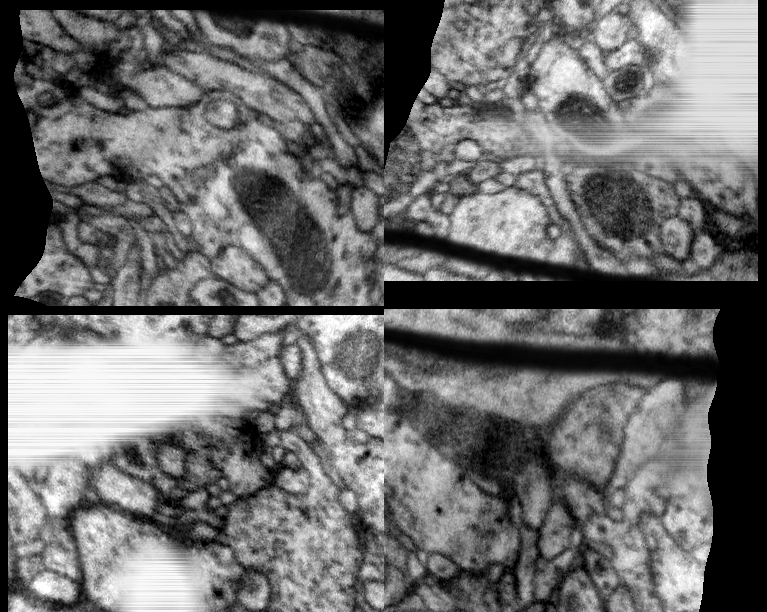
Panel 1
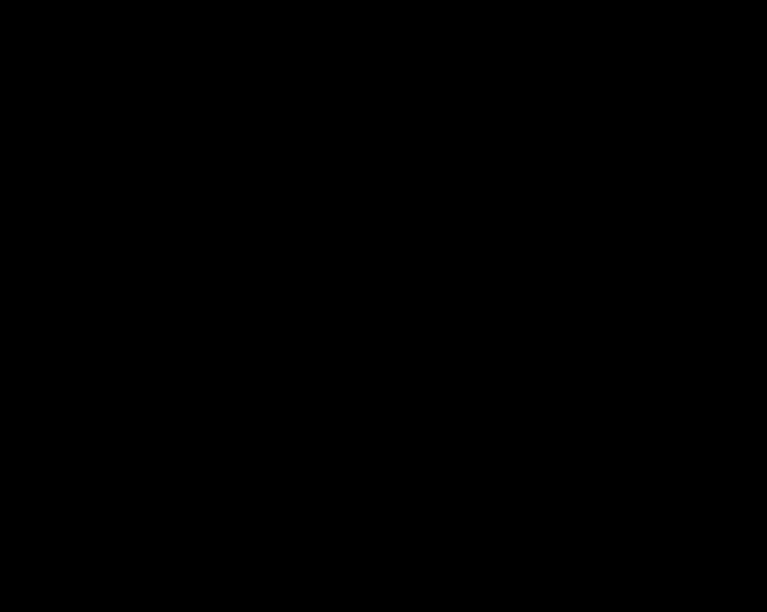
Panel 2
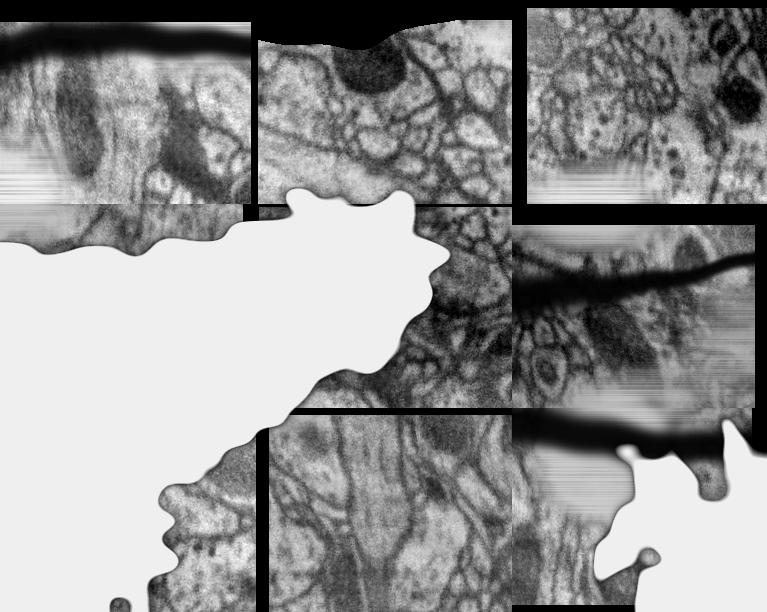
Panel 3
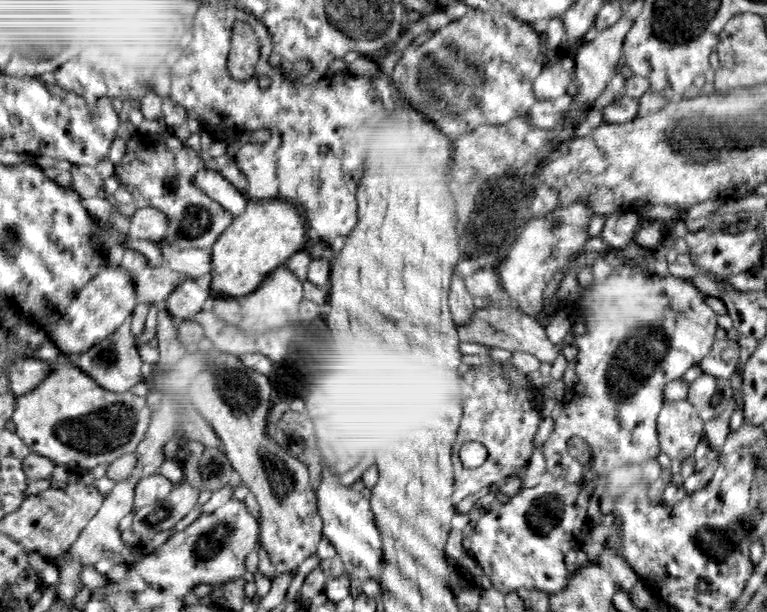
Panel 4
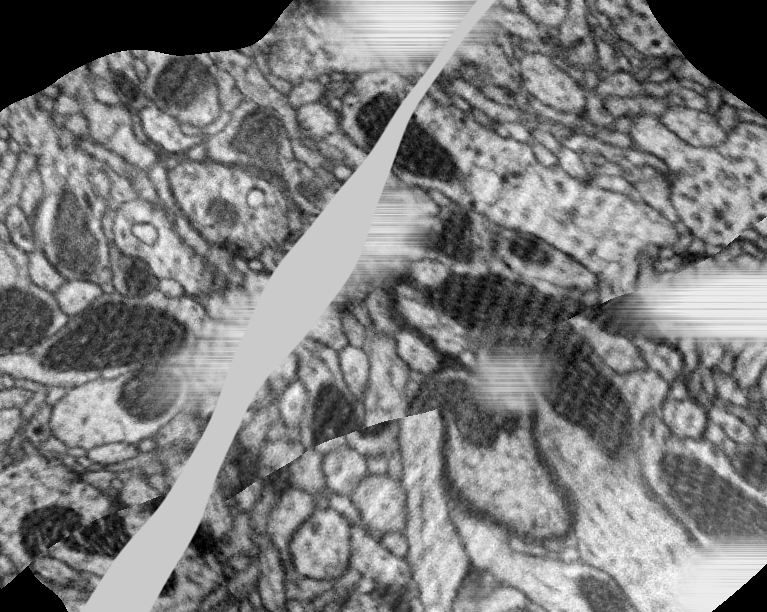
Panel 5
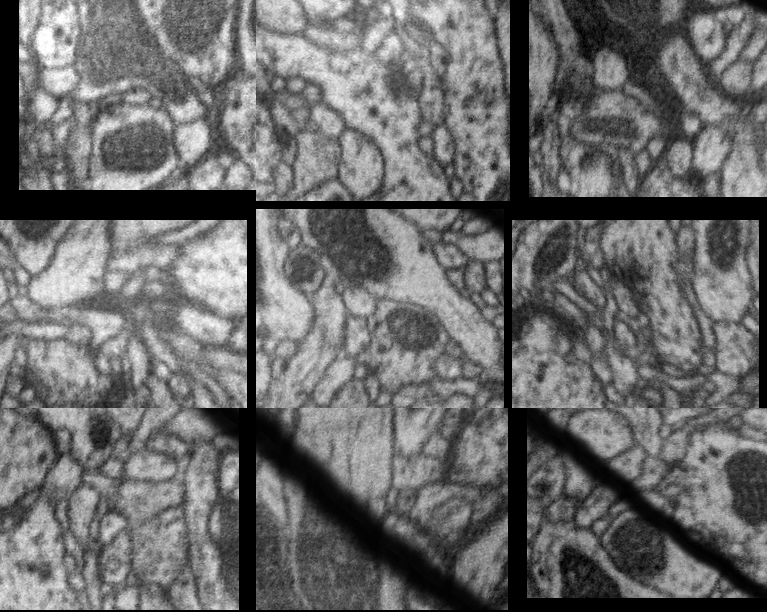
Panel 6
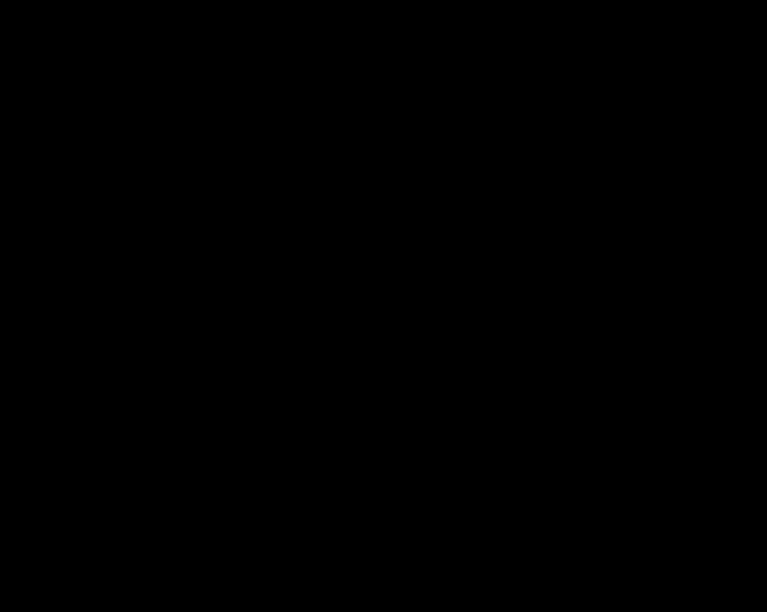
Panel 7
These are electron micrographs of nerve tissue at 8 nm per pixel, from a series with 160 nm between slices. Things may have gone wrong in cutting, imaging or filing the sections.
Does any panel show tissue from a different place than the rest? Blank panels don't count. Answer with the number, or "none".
none

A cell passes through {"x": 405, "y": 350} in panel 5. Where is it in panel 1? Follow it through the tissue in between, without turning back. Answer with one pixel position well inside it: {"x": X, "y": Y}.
{"x": 49, "y": 585}

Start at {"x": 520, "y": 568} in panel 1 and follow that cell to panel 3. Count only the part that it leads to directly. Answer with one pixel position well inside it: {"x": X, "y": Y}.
{"x": 460, "y": 161}

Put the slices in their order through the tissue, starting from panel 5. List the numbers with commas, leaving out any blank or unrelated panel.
5, 6, 1, 3, 4

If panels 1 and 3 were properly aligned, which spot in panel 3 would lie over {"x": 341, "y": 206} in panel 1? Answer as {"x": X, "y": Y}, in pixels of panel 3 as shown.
{"x": 650, "y": 315}

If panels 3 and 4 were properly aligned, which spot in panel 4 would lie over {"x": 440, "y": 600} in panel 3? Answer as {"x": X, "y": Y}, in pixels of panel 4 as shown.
{"x": 362, "y": 593}

